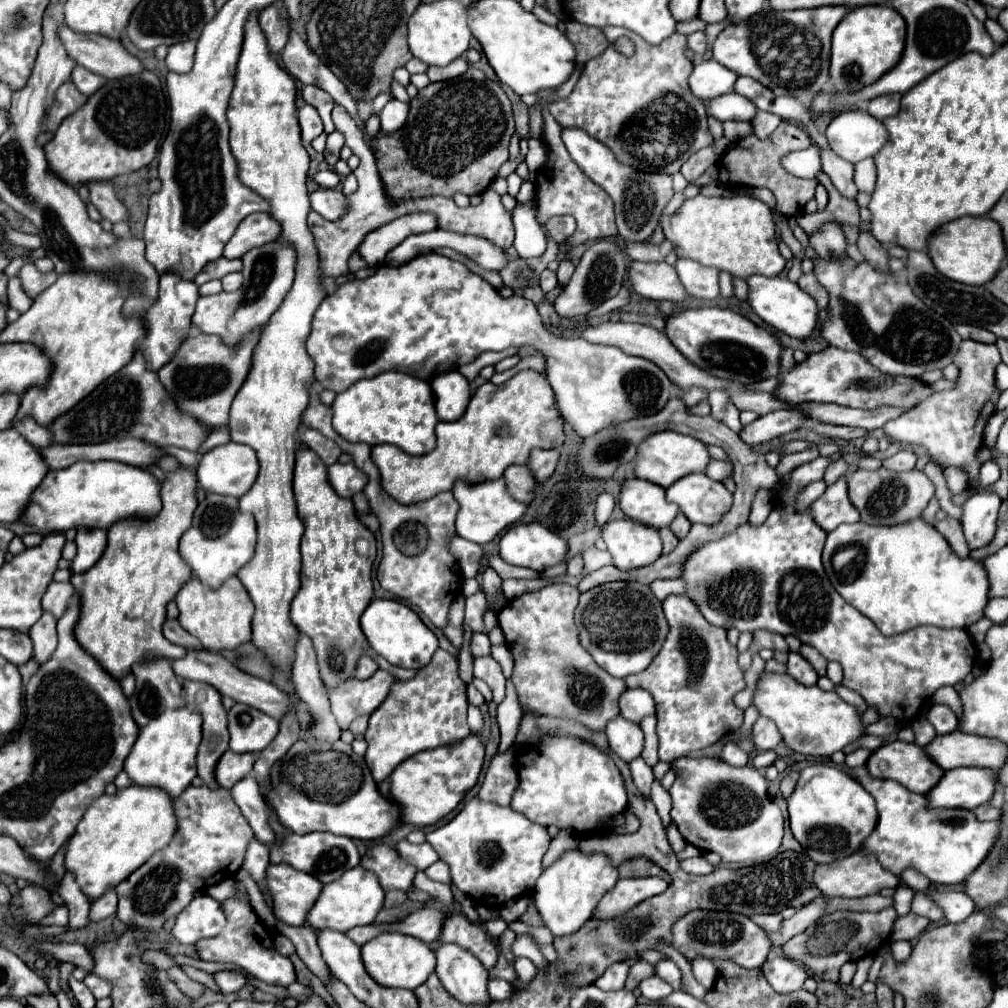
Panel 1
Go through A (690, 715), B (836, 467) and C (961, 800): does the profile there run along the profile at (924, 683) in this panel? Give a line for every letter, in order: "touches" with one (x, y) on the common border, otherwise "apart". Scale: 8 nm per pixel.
A: touches (703, 615)
B: touches (825, 468)
C: apart

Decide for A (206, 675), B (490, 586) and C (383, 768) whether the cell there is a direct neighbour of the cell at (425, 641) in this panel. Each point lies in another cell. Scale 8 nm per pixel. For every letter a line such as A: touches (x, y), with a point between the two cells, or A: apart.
A: apart
B: apart
C: touches (429, 661)

